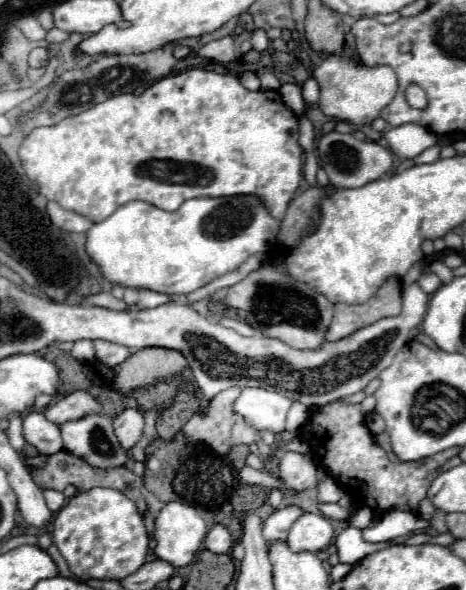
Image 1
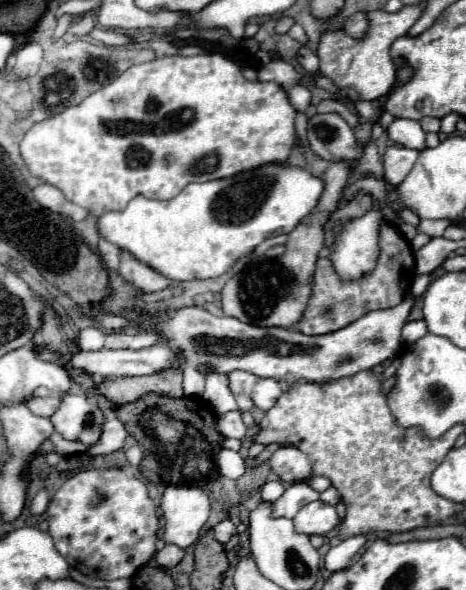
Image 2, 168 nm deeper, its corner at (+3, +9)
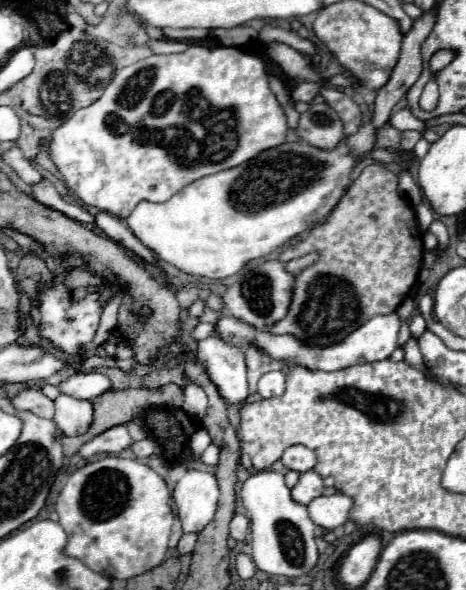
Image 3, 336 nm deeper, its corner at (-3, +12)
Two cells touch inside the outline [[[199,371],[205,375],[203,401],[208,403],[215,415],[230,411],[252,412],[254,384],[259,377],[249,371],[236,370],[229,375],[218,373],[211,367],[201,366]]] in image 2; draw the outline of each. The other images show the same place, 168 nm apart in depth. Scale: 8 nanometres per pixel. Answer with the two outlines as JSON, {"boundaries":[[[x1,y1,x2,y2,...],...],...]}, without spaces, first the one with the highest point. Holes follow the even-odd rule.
{"boundaries":[[[201,366,199,371,205,375,205,393,203,401,208,403,215,415,222,415,230,411,239,411,236,397,230,390,229,375,218,373,211,367]],[[236,370,229,374,230,390,236,397,240,412,252,412,255,409,252,401,252,392,254,384,259,377,249,371]]]}

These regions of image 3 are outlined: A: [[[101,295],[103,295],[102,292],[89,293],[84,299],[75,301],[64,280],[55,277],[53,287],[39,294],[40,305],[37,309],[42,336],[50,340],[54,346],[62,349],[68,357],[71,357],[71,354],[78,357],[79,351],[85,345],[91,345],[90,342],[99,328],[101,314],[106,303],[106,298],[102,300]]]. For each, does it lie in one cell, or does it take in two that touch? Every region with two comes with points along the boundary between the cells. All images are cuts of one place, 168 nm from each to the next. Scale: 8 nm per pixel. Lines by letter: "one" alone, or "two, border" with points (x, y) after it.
A: one

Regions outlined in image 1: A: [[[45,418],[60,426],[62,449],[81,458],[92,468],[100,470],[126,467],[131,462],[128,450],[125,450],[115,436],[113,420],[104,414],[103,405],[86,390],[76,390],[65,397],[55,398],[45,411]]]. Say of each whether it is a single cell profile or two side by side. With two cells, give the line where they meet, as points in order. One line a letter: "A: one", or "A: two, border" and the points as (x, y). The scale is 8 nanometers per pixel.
A: two, border (103, 414), (93, 413), (85, 415), (78, 419), (65, 421), (60, 426)

